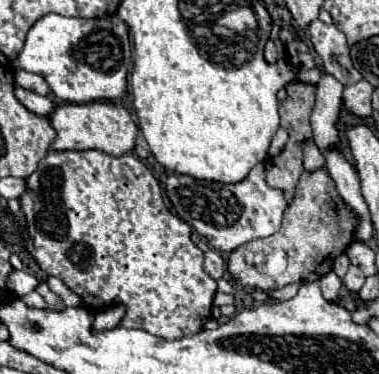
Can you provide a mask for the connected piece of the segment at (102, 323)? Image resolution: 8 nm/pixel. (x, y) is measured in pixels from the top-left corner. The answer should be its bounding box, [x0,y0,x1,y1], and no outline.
[95,305,125,329]

